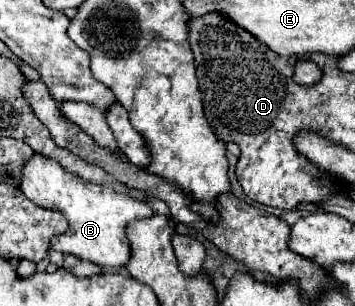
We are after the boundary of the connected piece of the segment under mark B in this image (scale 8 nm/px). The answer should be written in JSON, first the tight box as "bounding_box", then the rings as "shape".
{"bounding_box":[19,155,153,269],"shape":[[[33,155],[23,167],[23,177],[19,189],[39,207],[59,211],[69,221],[69,231],[51,239],[51,249],[59,253],[71,253],[79,259],[91,261],[103,269],[125,267],[131,259],[131,247],[127,241],[127,225],[131,221],[147,219],[153,215],[151,207],[129,195],[115,193],[109,187],[91,185],[89,181],[79,181],[79,177],[67,173],[57,161],[43,155]]]}

